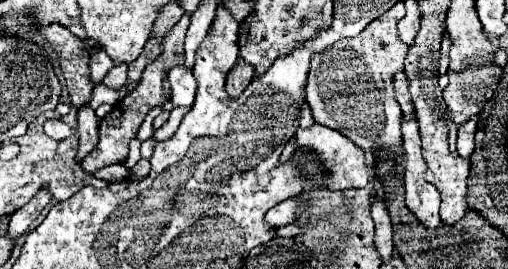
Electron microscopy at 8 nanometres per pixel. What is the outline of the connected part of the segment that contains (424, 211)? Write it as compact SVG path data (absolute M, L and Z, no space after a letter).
M402 120L402 142L404 142L404 188L406 188L406 206L416 214L416 218L426 228L438 228L442 224L438 216L440 206L440 192L434 184L424 180L426 162L420 154L420 136L418 136L418 122L416 120Z

